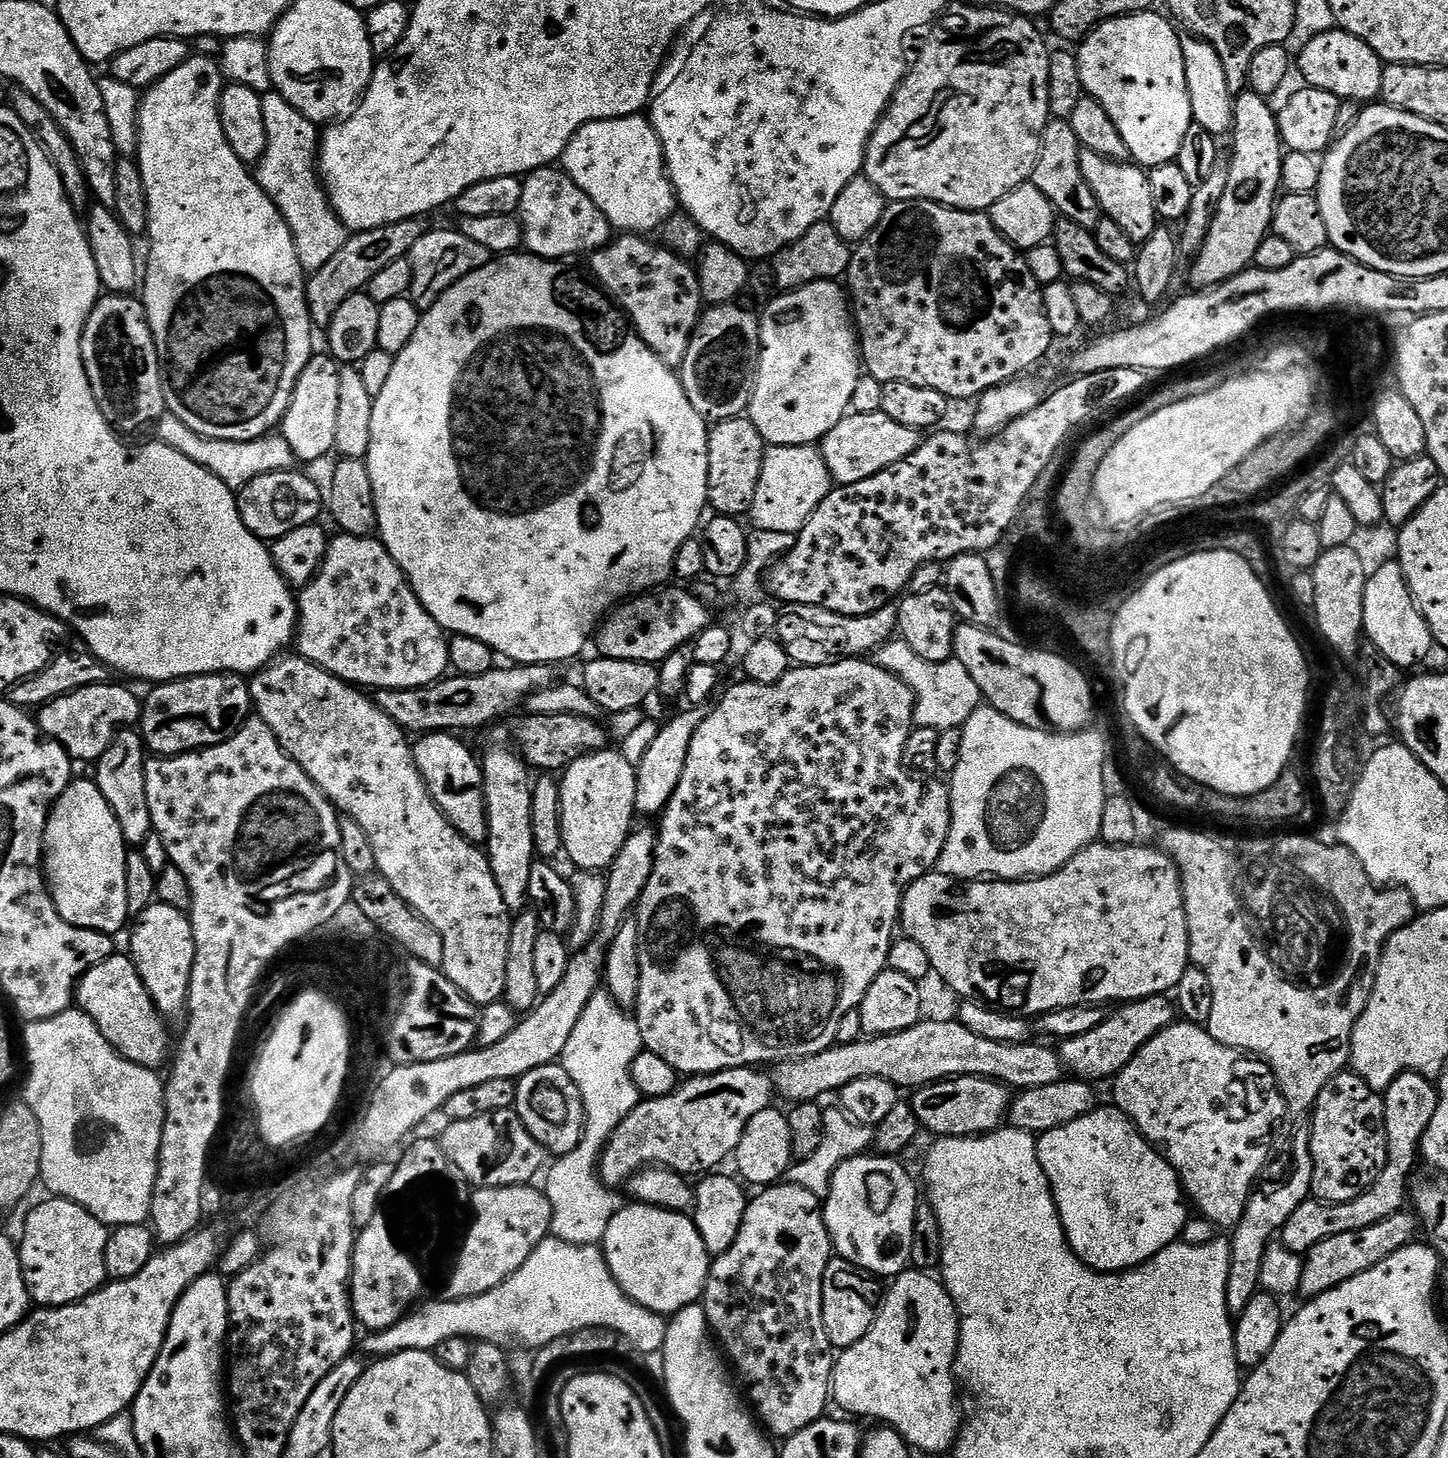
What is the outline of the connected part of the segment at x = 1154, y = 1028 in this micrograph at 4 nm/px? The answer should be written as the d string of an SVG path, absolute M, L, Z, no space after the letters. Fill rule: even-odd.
M1167 995L1125 1002L1109 1011L1104 1021L1094 1026L1094 1030L1078 1034L1078 1038L1059 1041L1060 1058L1073 1077L1089 1082L1111 1081L1130 1062L1130 1058L1134 1058L1134 1054L1138 1054L1138 1050L1154 1038L1154 1034L1169 1028L1177 1016L1177 1009Z

